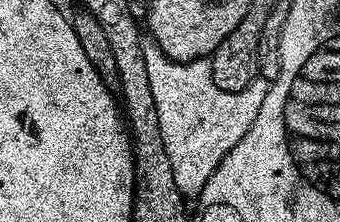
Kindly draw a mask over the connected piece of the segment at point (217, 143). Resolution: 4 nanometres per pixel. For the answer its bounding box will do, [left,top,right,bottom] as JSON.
[143,43,270,197]

